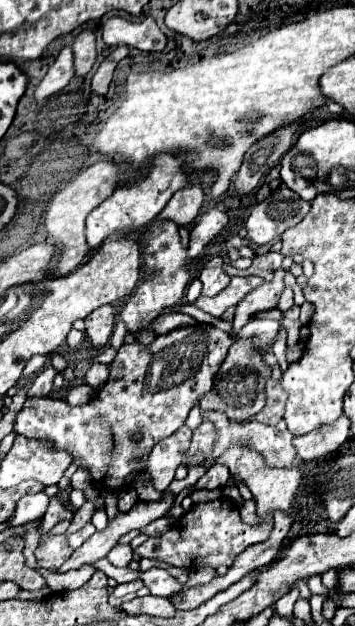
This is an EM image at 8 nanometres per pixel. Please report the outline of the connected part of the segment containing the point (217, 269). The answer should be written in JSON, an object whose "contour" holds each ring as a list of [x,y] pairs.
{"contour":[[[217,255],[213,257],[201,271],[199,279],[203,281],[203,289],[201,289],[201,295],[207,295],[207,297],[215,297],[219,295],[227,285],[229,285],[229,275],[223,271],[223,259]]]}

